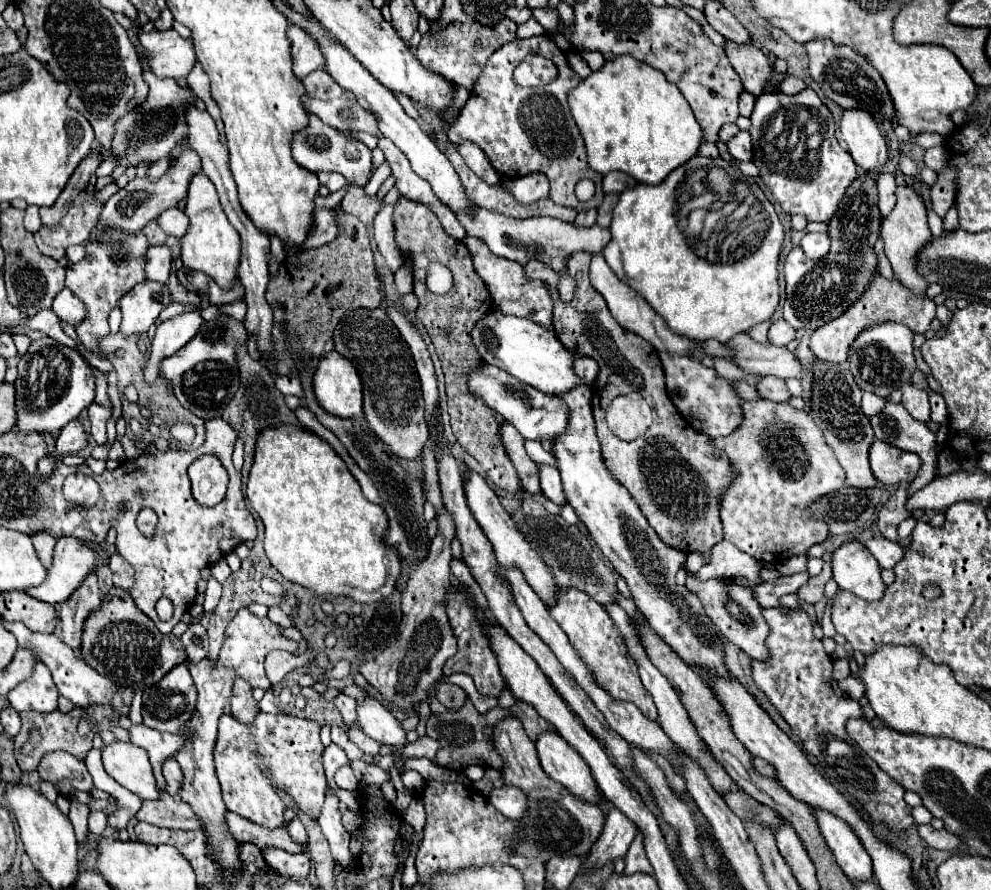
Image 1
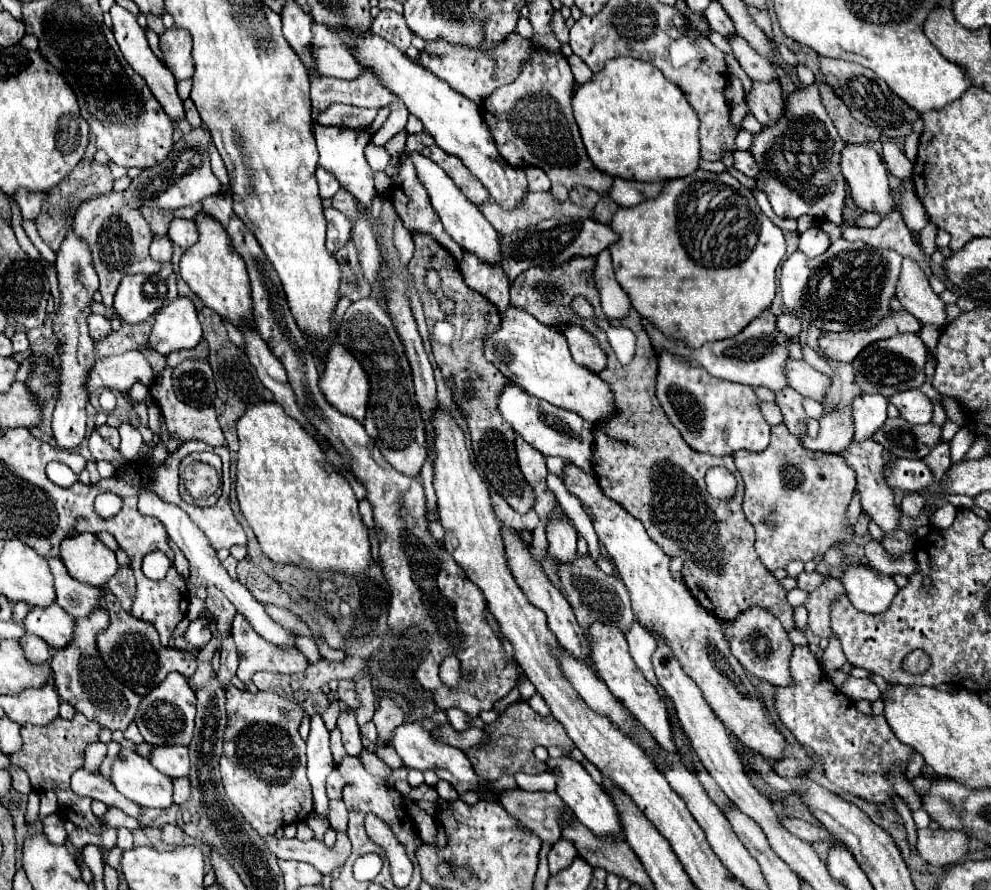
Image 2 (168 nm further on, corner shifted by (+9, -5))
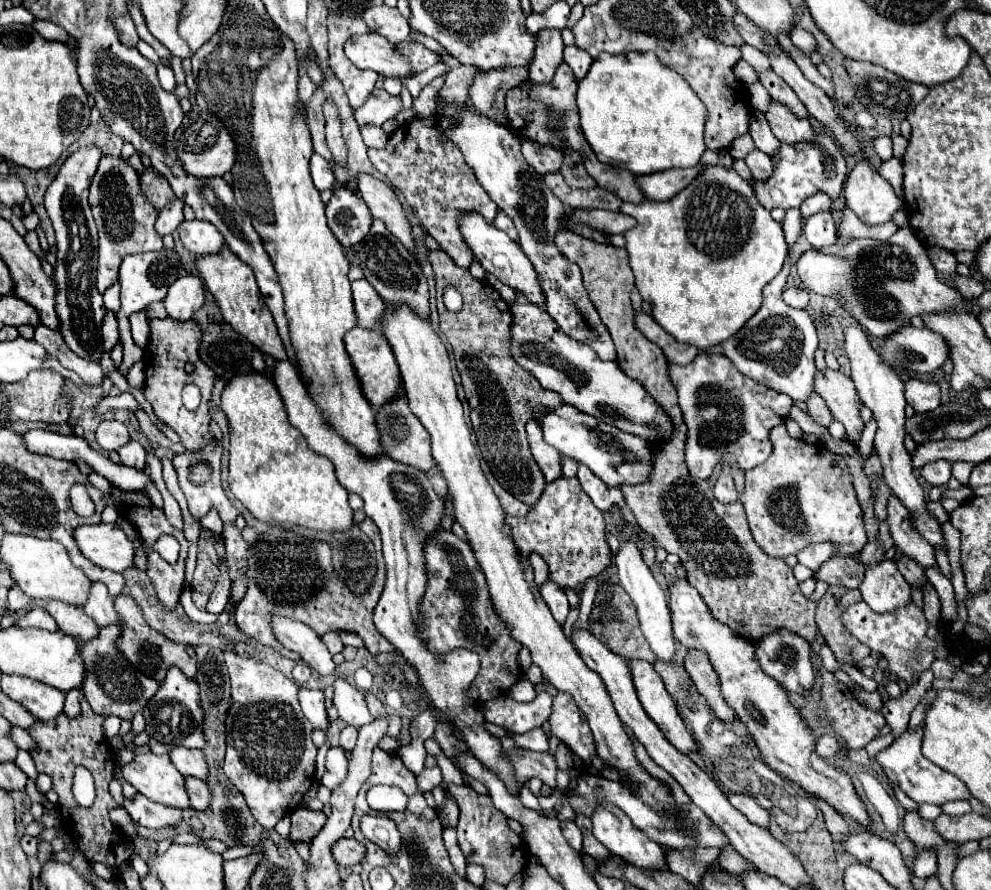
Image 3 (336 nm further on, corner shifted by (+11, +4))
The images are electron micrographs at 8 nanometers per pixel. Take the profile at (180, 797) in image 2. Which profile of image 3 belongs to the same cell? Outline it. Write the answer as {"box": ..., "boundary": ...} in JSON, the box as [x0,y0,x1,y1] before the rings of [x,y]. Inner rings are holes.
{"box":[185,777,211,811],"boundary":[[[185,777],[185,787],[187,787],[187,795],[191,799],[191,807],[197,811],[203,811],[209,807],[209,799],[211,793],[207,789],[207,785],[201,779],[195,777]]]}

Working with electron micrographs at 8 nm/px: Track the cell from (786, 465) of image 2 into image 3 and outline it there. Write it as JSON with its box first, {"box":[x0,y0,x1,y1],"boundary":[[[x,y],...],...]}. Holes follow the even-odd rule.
{"box":[741,423,867,557],"boundary":[[[785,423],[771,429],[769,439],[773,443],[769,459],[745,473],[745,491],[741,493],[741,503],[745,505],[755,543],[771,557],[795,555],[805,545],[821,541],[841,543],[841,551],[837,555],[851,557],[859,553],[867,541],[867,533],[863,525],[863,511],[853,487],[853,477],[847,467],[847,459],[839,453],[833,453],[825,445],[809,445],[803,439],[793,439],[787,433]]]}

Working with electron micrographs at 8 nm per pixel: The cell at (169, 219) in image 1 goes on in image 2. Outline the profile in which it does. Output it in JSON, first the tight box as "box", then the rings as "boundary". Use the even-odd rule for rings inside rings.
{"box":[169,218,197,250],"boundary":[[[175,218],[173,224],[169,226],[169,238],[181,246],[183,250],[191,248],[197,242],[197,224],[193,220],[181,220]]]}

